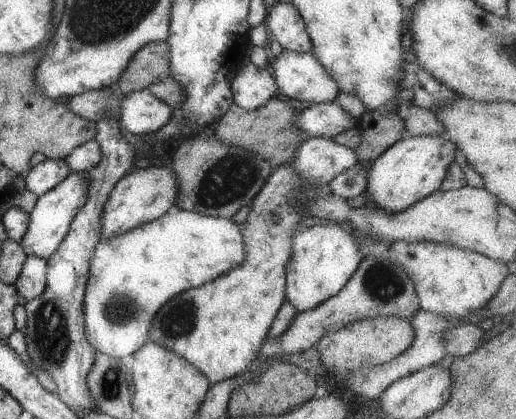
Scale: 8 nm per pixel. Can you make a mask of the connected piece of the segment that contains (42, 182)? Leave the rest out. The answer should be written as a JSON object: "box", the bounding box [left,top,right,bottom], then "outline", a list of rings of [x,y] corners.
{"box":[25,159,71,197],"outline":[[[46,159],[36,166],[31,166],[25,177],[25,190],[41,197],[63,181],[71,172],[63,160]]]}

